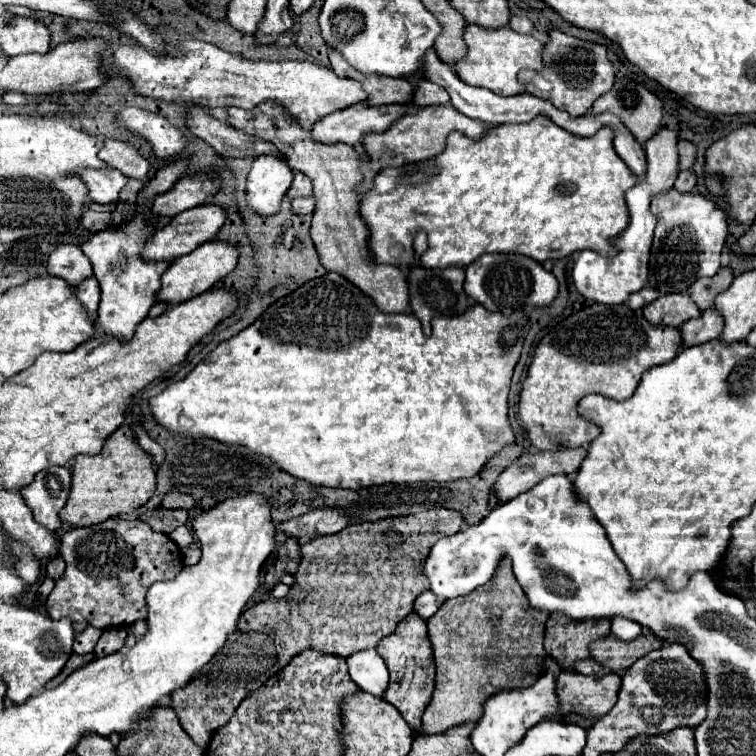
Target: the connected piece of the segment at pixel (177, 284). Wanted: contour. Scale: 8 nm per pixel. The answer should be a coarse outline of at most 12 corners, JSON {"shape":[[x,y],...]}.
{"shape":[[204,242],[162,274],[156,302],[186,302],[234,270],[238,250]]}

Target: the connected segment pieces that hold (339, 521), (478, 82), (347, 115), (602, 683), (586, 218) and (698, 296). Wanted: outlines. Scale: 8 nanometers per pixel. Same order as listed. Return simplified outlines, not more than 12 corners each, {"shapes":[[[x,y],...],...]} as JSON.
{"shapes":[[[312,510],[276,524],[300,542],[336,534],[348,520],[338,510]],[[468,24],[458,76],[500,96],[524,92],[544,44],[504,26]],[[364,104],[318,120],[310,136],[320,144],[360,146],[372,132],[414,110],[406,104]],[[620,676],[556,678],[546,720],[588,730],[614,708]],[[546,116],[380,170],[374,262],[610,256],[636,176]],[[720,268],[716,276],[700,278],[690,286],[690,298],[700,310],[714,306],[734,274]]]}

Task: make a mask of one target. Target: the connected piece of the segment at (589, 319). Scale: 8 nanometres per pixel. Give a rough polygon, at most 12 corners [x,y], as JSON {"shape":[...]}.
{"shape":[[592,304],[538,342],[518,420],[538,450],[588,446],[588,394],[630,398],[682,340]]}

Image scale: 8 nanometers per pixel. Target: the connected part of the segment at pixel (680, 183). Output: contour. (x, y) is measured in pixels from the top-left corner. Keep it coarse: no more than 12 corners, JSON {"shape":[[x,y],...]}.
{"shape":[[682,170],[674,182],[674,190],[686,194],[696,186],[692,170]]}

